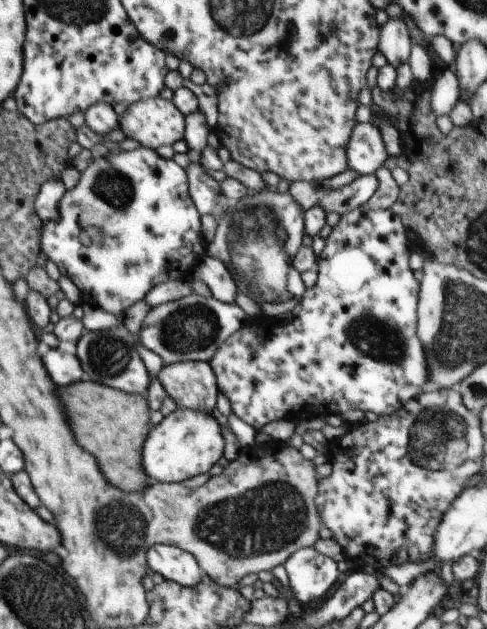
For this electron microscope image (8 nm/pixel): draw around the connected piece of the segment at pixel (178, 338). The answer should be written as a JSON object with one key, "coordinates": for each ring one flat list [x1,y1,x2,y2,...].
{"coordinates":[[193,292,190,296,151,309,141,324,138,340,142,346,159,355,167,366,188,361,209,363,221,344,249,320,236,303,226,304,213,296,205,298]]}

